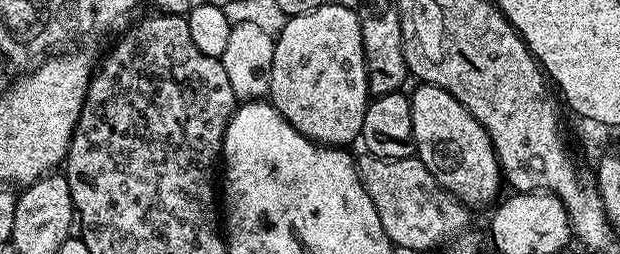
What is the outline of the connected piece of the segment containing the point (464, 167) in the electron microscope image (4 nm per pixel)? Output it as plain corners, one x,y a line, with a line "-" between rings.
425,83
417,87
419,89
415,93
409,94
409,99
412,107
414,151
418,160
422,161
424,167
428,167
428,171
441,183
442,187
453,197
457,197
463,205
475,207
474,205
486,205
489,201
497,202
498,192
504,189
504,176
488,131
484,131
482,124
448,91

